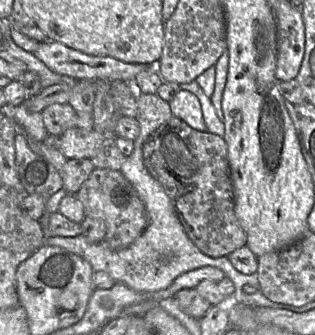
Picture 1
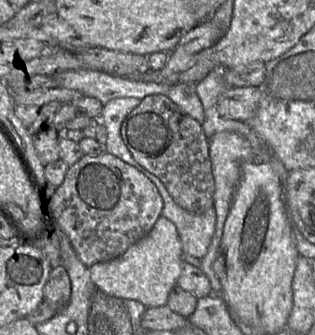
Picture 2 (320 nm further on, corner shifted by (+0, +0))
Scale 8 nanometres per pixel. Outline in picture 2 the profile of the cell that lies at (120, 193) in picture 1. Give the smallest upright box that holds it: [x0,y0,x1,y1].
[50,152,163,268]

